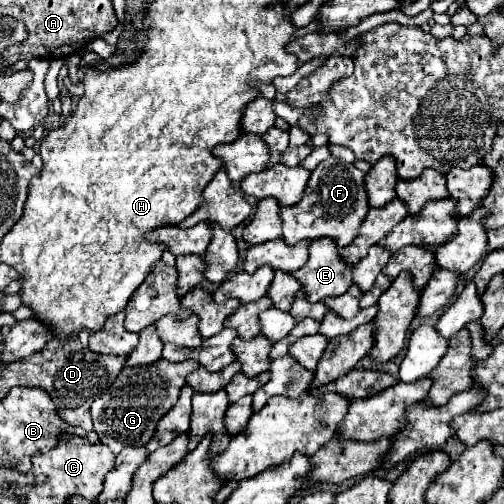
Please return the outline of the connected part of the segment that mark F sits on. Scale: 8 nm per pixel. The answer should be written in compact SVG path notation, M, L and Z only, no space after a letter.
M334 156L320 162L308 180L302 200L294 206L280 208L280 216L284 222L282 238L288 240L288 244L298 244L302 240L316 240L322 236L330 236L342 246L350 244L358 236L360 226L370 210L364 186L366 186L366 172L362 172L354 164L346 164L344 160Z

